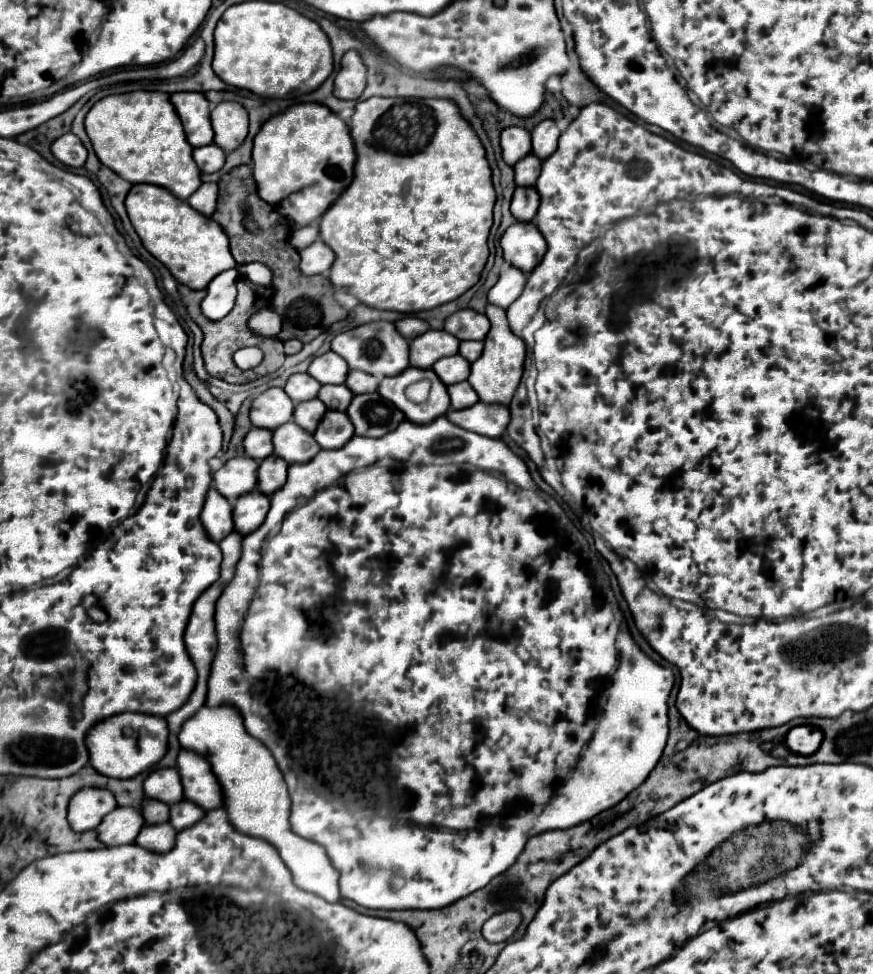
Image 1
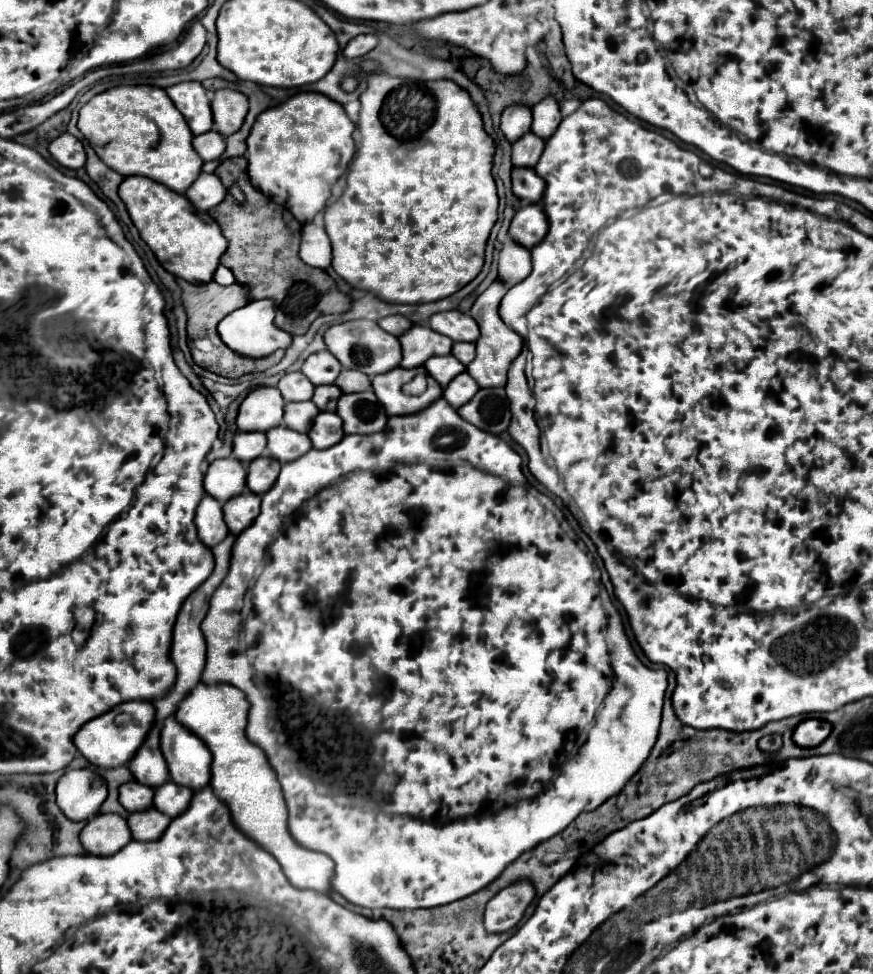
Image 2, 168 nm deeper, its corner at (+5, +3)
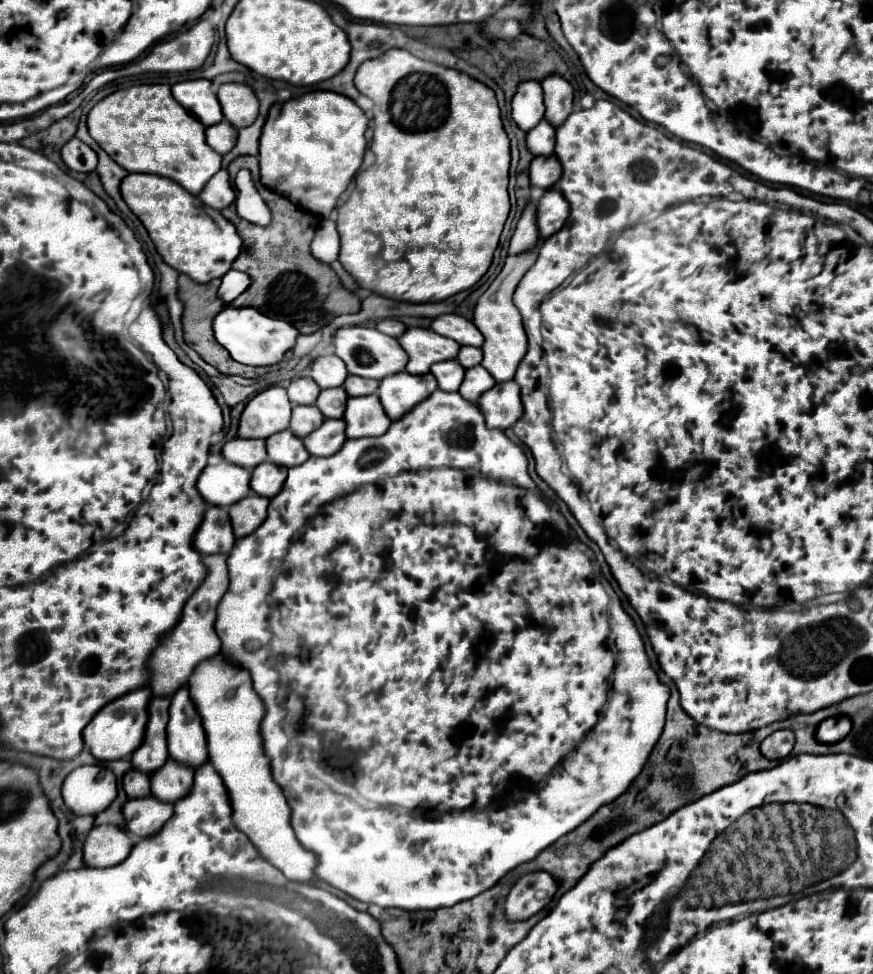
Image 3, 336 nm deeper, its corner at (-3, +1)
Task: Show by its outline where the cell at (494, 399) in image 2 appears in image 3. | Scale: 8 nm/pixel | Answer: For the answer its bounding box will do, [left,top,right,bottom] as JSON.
[477,380,521,430]

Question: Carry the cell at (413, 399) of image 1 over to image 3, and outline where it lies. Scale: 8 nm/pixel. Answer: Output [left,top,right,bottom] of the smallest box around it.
[377,372,437,420]

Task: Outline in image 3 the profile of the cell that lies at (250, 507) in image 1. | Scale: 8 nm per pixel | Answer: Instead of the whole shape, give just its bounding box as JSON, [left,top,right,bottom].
[229,494,269,538]

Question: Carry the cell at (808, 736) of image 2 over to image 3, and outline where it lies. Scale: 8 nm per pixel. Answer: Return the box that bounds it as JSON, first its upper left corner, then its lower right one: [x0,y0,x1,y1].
[815,716,851,744]

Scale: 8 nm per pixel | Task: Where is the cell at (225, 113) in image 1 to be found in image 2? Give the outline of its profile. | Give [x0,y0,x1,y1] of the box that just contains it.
[211,90,249,136]

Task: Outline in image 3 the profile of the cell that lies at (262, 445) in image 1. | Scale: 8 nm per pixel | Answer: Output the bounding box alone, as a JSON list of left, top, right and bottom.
[223,438,267,470]

